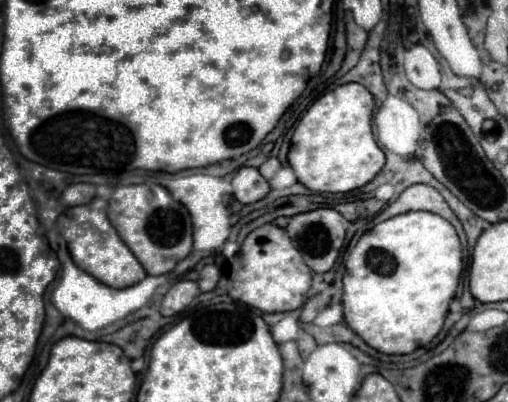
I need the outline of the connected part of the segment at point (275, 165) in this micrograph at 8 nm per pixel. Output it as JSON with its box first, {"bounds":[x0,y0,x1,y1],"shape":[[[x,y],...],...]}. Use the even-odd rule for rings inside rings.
{"bounds":[258,158,282,180],"shape":[[[268,158],[258,170],[260,170],[260,174],[266,178],[266,180],[270,180],[278,170],[282,168],[282,164],[280,164],[280,160],[278,158]]]}

